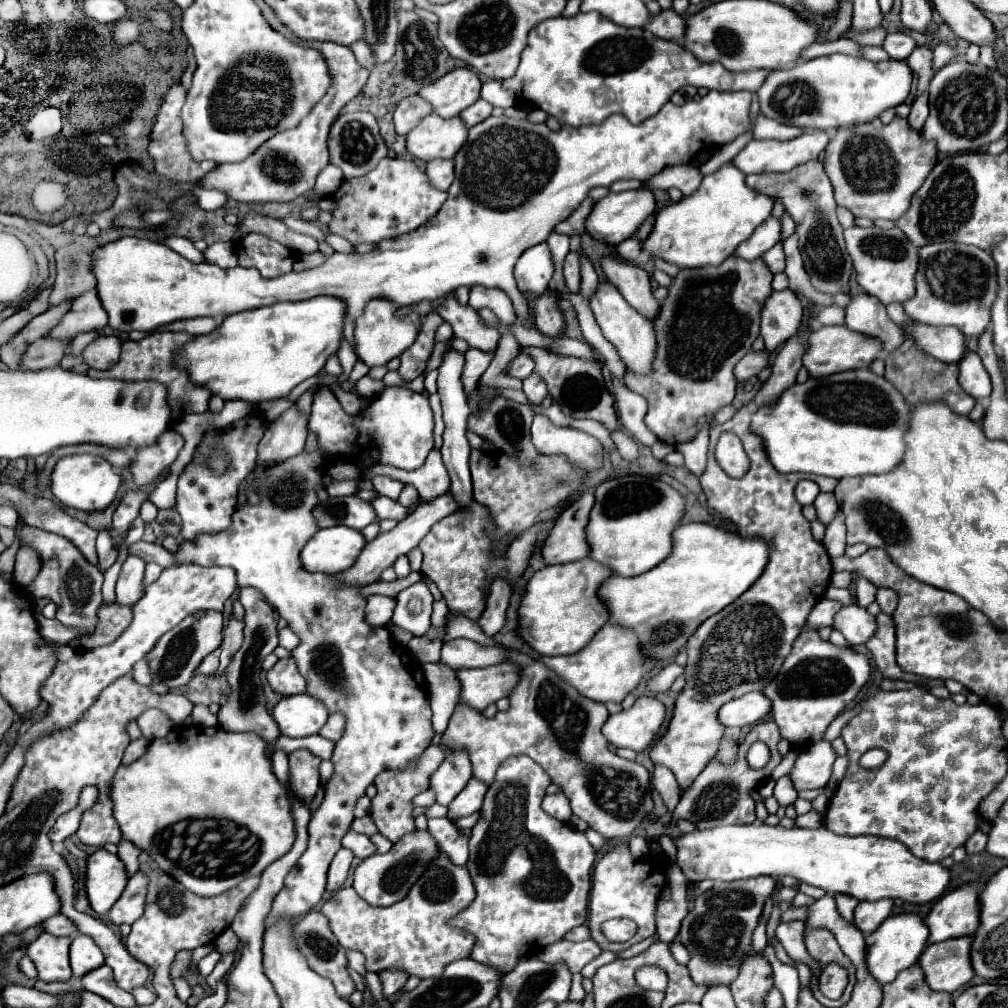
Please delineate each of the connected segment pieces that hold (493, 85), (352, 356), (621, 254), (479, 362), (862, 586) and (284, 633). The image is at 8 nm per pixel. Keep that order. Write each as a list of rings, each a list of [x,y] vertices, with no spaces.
[[[487,80],[481,88],[481,98],[487,100],[489,104],[501,106],[501,108],[515,106],[515,96],[509,90],[505,90],[499,80]]]
[[[341,338],[341,346],[339,346],[339,350],[337,350],[337,358],[340,361],[341,368],[343,368],[343,376],[339,378],[339,382],[343,382],[343,380],[347,380],[351,368],[353,368],[357,361],[357,356],[355,352],[353,352],[351,344],[349,344],[345,338]]]
[[[629,238],[617,246],[617,258],[621,258],[621,260],[635,262],[639,258],[639,254],[641,254],[641,242],[637,242],[633,238]]]
[[[469,348],[465,352],[465,366],[463,366],[461,380],[463,380],[467,400],[471,400],[471,390],[477,388],[477,382],[479,382],[481,374],[487,370],[491,358],[493,358],[493,352],[481,352],[477,348]]]
[[[857,576],[855,586],[857,586],[857,604],[859,604],[859,606],[863,606],[863,608],[865,608],[865,606],[869,606],[871,602],[875,602],[877,588],[875,588],[869,580],[865,580],[865,578]]]
[[[287,626],[283,630],[279,630],[279,646],[287,648],[287,650],[295,650],[295,646],[299,644],[301,640],[297,638],[297,634]]]

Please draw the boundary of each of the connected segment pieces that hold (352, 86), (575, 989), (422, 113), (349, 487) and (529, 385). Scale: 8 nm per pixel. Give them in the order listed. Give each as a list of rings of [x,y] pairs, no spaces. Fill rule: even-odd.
[[[303,42],[305,46],[317,48],[323,52],[329,74],[331,74],[331,88],[327,96],[301,120],[301,126],[295,130],[287,130],[275,134],[269,142],[265,142],[257,152],[237,164],[221,164],[211,170],[203,180],[203,188],[217,188],[223,190],[227,196],[243,202],[285,202],[295,200],[297,196],[311,192],[315,186],[317,174],[329,164],[327,152],[327,134],[333,120],[339,116],[341,108],[355,98],[367,82],[367,70],[357,64],[351,48],[335,44],[335,42]]]
[[[575,974],[575,976],[573,976],[573,984],[571,984],[569,1001],[581,1002],[581,1000],[583,1000],[585,990],[583,990],[583,986],[581,986],[581,980],[583,980],[583,976],[581,976],[581,974]]]
[[[411,94],[409,98],[403,98],[401,104],[395,110],[395,130],[397,134],[411,132],[427,114],[431,114],[429,102],[425,102],[419,94]]]
[[[351,480],[331,482],[331,484],[327,486],[327,492],[329,492],[329,496],[331,496],[331,498],[333,498],[333,496],[349,496],[349,494],[357,492],[357,484],[355,484],[355,482],[351,482]]]
[[[535,372],[529,374],[525,380],[523,380],[523,392],[525,396],[533,402],[533,404],[541,404],[547,390],[545,390],[545,380],[539,378]]]

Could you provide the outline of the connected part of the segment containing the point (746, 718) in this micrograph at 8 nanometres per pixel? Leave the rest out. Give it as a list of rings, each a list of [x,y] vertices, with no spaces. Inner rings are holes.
[[[749,692],[741,698],[729,700],[719,708],[717,720],[723,726],[753,726],[771,710],[769,700],[761,692]]]

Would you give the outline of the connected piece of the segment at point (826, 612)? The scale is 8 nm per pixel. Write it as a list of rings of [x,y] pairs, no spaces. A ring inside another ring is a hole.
[[[823,600],[823,602],[817,602],[807,618],[807,624],[811,628],[819,628],[819,626],[831,626],[833,622],[833,614],[841,608],[843,604],[841,602],[835,602],[835,600]]]

